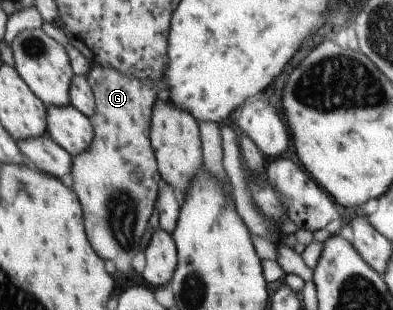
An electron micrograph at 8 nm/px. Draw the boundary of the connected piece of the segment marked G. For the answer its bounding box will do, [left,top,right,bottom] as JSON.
[70,63,168,272]

